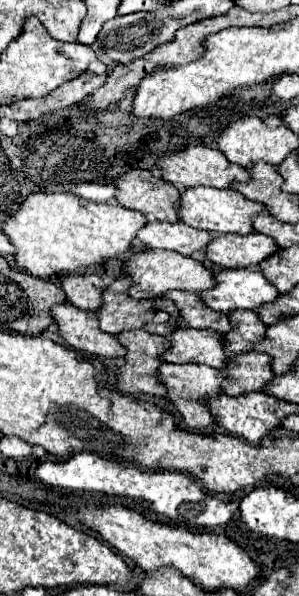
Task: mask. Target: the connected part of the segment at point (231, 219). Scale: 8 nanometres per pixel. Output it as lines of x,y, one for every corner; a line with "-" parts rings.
188,188
182,192
182,206
178,210
182,222
188,226
208,230
214,234
252,234
254,216
266,210
264,204
248,200
238,190
216,190
216,188

